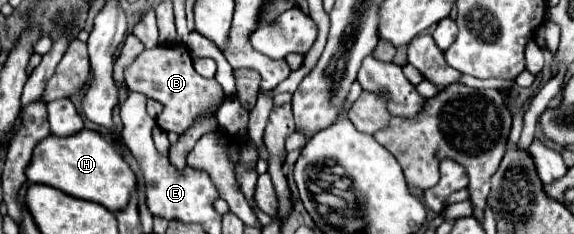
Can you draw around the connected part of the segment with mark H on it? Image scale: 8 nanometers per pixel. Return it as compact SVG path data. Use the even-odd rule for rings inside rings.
M83 129L71 137L49 135L41 139L33 149L33 157L25 173L31 183L43 183L71 197L99 203L111 213L117 213L117 209L125 209L125 205L129 205L129 197L137 183L135 173L125 159L99 133L89 129Z

